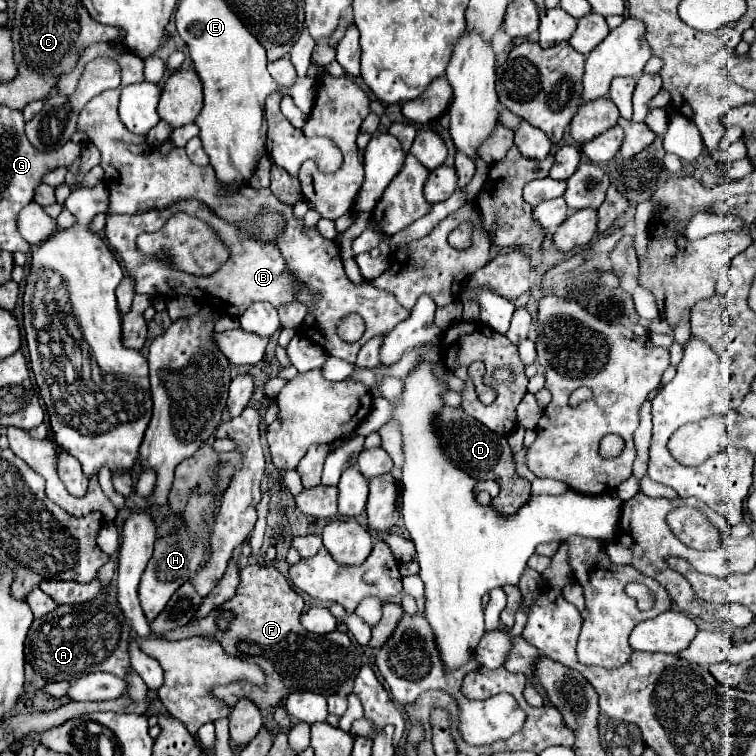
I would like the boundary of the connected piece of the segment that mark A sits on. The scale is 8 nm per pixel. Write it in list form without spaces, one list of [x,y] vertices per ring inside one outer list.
[[[102,598],[90,600],[76,606],[58,606],[54,614],[38,618],[32,622],[26,638],[26,692],[36,692],[38,688],[58,682],[74,680],[84,672],[110,672],[124,678],[130,672],[128,662],[128,642],[130,630],[122,610]]]

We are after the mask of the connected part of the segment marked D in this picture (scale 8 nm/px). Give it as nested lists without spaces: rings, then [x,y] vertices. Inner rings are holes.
[[[444,406],[440,410],[436,422],[438,422],[440,434],[442,434],[442,446],[446,446],[446,452],[450,454],[450,458],[454,458],[454,462],[458,462],[458,466],[462,466],[462,470],[466,470],[472,478],[478,478],[478,480],[498,480],[500,482],[502,490],[492,500],[492,506],[498,512],[510,514],[510,512],[518,510],[522,504],[526,504],[526,500],[530,498],[530,482],[526,478],[518,476],[518,472],[516,472],[516,462],[512,458],[512,448],[508,444],[508,436],[494,434],[480,422],[474,422],[474,418],[470,418],[462,408]]]

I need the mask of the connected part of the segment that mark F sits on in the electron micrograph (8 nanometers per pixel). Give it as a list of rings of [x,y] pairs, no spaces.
[[[248,564],[248,566],[240,568],[240,586],[238,586],[234,598],[230,598],[222,606],[214,608],[208,614],[208,618],[194,620],[192,624],[182,626],[182,630],[162,634],[162,638],[182,640],[182,638],[190,638],[190,636],[212,636],[222,644],[222,648],[228,654],[246,658],[248,662],[254,662],[254,664],[262,666],[262,670],[266,674],[266,688],[262,690],[262,688],[250,686],[248,682],[218,686],[218,690],[214,690],[214,696],[222,698],[226,702],[238,702],[240,698],[250,698],[258,708],[268,708],[268,706],[278,706],[280,700],[286,698],[290,692],[310,690],[310,692],[318,692],[322,696],[330,696],[330,694],[336,694],[336,692],[350,694],[352,686],[354,686],[354,678],[358,676],[360,666],[362,666],[360,652],[358,652],[356,644],[348,638],[348,634],[338,632],[338,630],[330,632],[330,634],[322,634],[322,636],[310,634],[308,630],[304,630],[304,626],[300,624],[302,606],[304,606],[302,596],[292,590],[292,586],[286,582],[286,578],[276,568]]]

